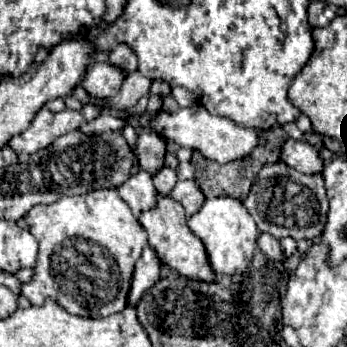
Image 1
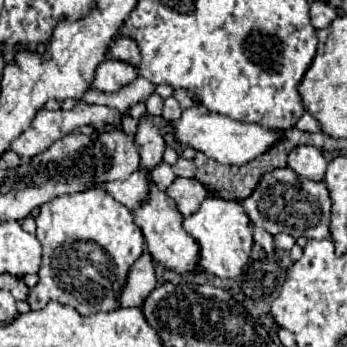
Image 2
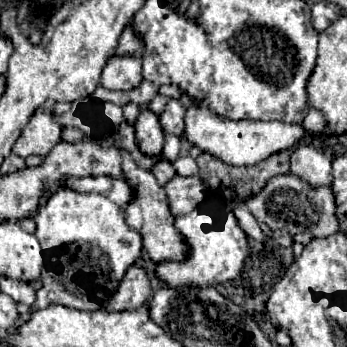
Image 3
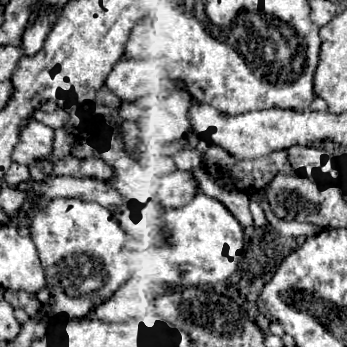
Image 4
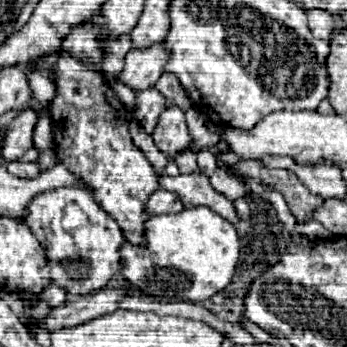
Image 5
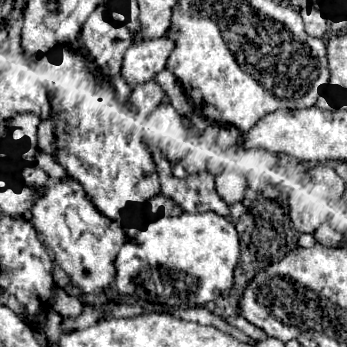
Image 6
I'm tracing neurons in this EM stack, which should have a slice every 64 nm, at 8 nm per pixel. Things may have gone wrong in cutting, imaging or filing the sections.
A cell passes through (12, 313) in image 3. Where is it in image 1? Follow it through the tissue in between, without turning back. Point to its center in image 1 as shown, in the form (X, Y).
(1, 302)

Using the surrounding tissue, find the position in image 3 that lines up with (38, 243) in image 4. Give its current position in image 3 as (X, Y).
(38, 236)

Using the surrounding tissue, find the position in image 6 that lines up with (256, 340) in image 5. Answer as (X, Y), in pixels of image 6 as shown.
(261, 343)

